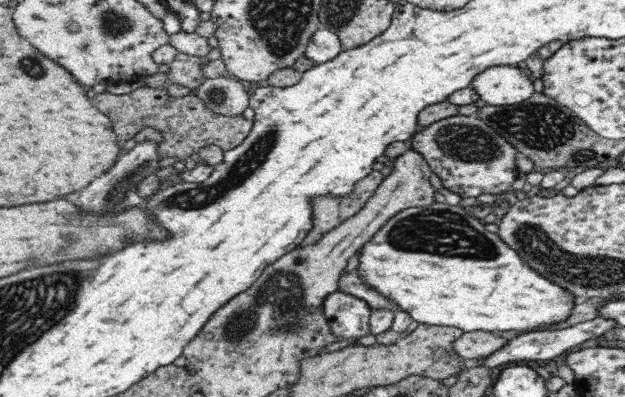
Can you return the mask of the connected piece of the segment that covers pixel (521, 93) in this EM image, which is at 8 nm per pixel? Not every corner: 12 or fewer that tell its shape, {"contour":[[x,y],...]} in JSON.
{"contour":[[493,66],[470,87],[487,105],[519,104],[535,94],[523,70]]}

